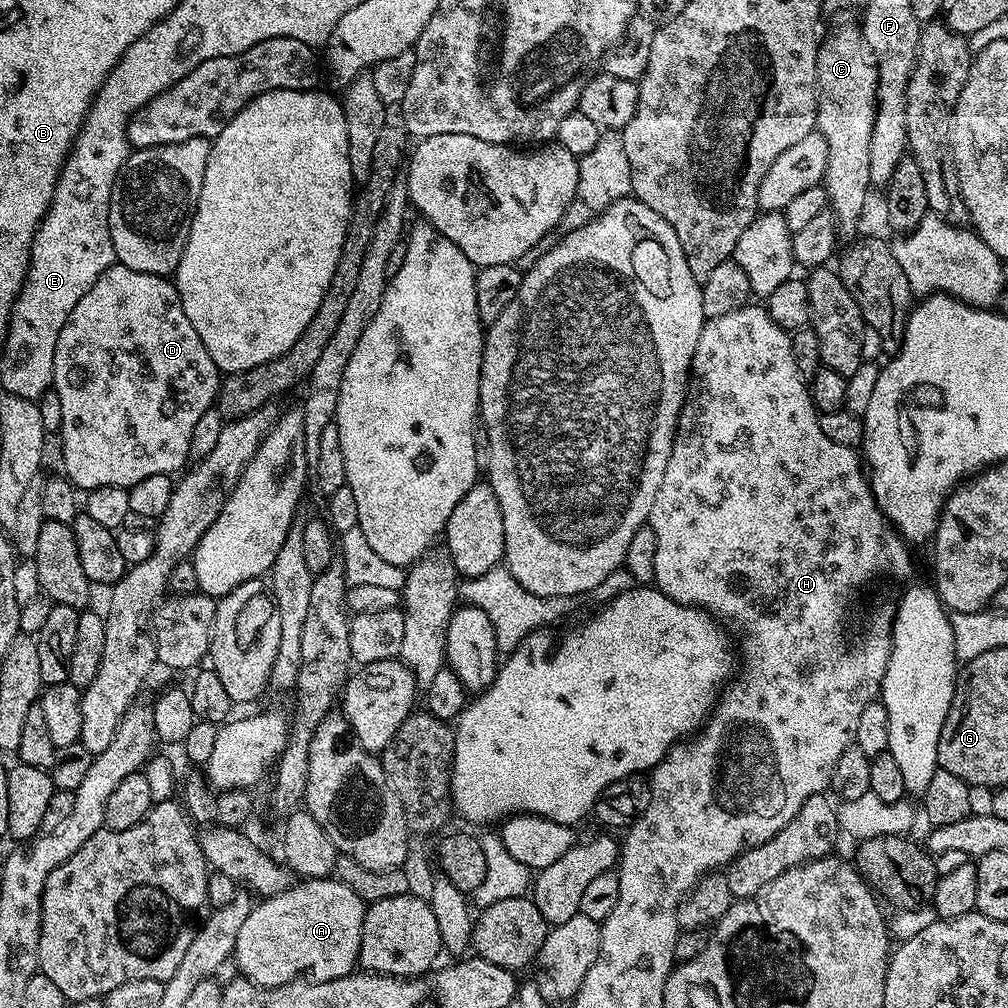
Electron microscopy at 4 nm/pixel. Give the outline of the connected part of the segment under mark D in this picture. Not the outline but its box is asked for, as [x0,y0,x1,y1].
[52,263,222,490]

